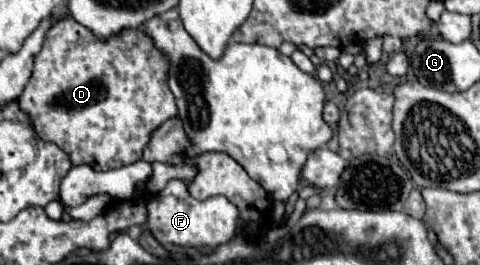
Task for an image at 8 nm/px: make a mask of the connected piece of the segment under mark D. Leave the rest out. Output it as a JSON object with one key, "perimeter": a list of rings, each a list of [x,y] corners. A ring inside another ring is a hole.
{"perimeter":[[[72,17],[54,23],[48,31],[42,51],[34,59],[32,77],[18,101],[44,141],[52,141],[66,151],[72,165],[90,165],[96,171],[118,169],[142,159],[150,135],[178,113],[168,89],[168,57],[154,47],[148,35],[140,29],[126,29],[102,41]]]}

